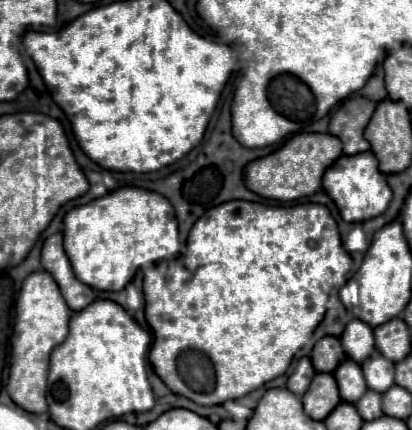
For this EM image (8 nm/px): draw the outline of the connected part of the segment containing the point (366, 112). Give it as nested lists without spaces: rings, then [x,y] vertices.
[[[351,97],[335,111],[329,123],[329,133],[341,139],[345,155],[369,151],[369,141],[365,141],[363,131],[373,111],[375,101],[369,101],[365,97]]]

